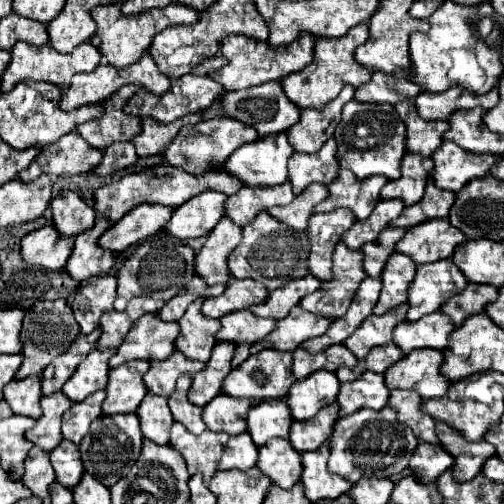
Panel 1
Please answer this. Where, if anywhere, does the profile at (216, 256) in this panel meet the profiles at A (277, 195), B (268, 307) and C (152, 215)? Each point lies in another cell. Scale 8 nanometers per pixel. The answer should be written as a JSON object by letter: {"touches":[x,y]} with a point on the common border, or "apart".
{"A":{"touches":[232,220]},"B":"apart","C":"apart"}

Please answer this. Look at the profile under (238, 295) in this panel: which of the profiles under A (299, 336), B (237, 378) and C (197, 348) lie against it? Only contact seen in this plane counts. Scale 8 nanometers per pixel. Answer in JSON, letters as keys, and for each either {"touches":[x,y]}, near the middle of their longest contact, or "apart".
{"A":"apart","B":"apart","C":{"touches":[203,315]}}

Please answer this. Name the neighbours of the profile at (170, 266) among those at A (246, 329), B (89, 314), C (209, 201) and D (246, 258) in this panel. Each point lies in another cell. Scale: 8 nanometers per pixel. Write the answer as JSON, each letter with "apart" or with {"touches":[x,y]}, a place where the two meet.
{"A":"apart","B":{"touches":[115,292]},"C":{"touches":[174,237]},"D":"apart"}

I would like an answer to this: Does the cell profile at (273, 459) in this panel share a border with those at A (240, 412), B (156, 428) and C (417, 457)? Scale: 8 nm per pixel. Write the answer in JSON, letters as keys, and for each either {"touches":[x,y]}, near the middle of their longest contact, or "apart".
{"A":"apart","B":"apart","C":"apart"}

